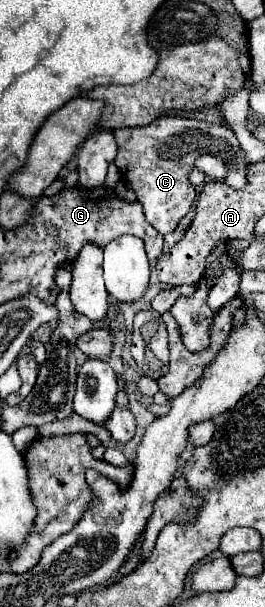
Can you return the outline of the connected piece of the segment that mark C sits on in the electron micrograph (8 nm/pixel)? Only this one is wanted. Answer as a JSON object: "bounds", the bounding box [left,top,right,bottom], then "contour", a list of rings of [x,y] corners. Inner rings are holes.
{"bounds":[115,115,249,235],"contour":[[[165,115],[157,117],[157,121],[145,127],[119,129],[115,131],[115,139],[119,147],[115,165],[119,167],[125,181],[135,189],[137,201],[143,205],[147,221],[163,235],[171,233],[179,225],[195,201],[195,191],[187,175],[199,155],[212,153],[225,159],[227,175],[223,183],[229,187],[241,189],[247,183],[249,161],[243,157],[235,133],[223,125],[185,119],[179,115]]]}

